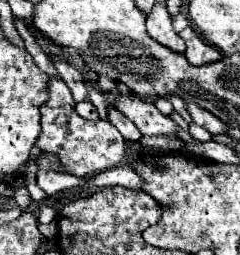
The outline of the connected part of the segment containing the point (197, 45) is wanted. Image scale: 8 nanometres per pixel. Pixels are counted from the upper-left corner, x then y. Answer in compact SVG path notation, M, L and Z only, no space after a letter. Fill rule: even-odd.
M185 28L179 36L181 36L181 38L185 40L185 44L187 44L185 56L187 56L187 60L189 60L193 66L211 64L211 62L215 62L215 60L221 58L221 52L219 52L217 48L213 48L211 44L203 42L193 28Z

